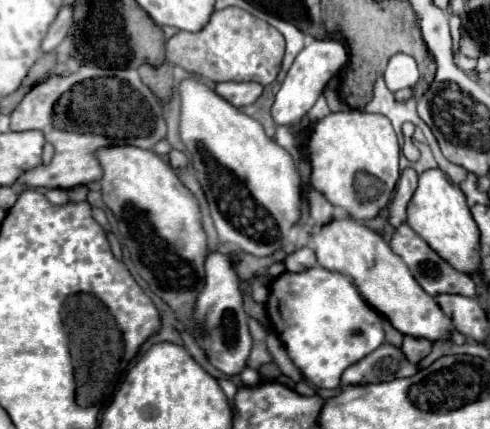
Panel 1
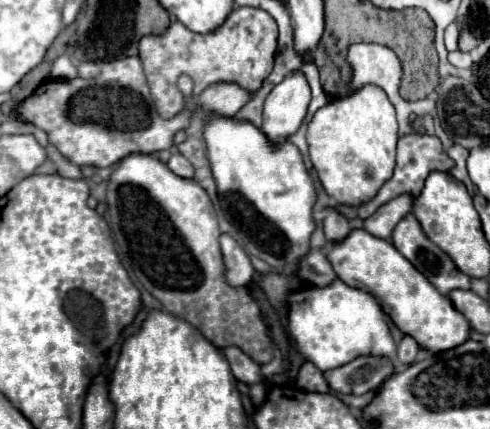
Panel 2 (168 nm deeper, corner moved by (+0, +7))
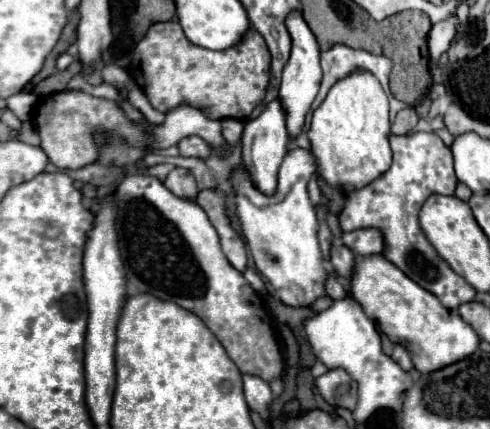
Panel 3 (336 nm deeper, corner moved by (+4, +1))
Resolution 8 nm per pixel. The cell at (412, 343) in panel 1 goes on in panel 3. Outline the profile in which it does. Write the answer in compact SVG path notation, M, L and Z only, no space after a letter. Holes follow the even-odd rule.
M396 345L394 347L394 353L392 353L392 359L404 369L404 371L410 371L414 365L412 365L412 359L410 359L410 353L402 347L402 345Z

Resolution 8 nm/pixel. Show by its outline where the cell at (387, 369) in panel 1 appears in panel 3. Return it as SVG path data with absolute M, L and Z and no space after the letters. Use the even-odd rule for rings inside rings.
M332 369L314 381L318 393L332 407L344 407L352 411L356 407L356 383L344 369Z

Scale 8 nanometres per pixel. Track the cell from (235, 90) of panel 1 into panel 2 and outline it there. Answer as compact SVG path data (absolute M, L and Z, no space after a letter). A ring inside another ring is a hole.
M124 57L102 63L102 71L96 79L52 79L44 81L30 97L18 103L16 117L24 123L32 123L48 133L50 143L74 165L110 167L130 153L158 153L172 147L176 131L184 129L190 121L194 105L214 113L232 117L250 101L250 93L238 83L214 83L200 95L192 95L190 77L180 77L180 91L186 97L186 109L174 119L162 119L150 105L148 83L142 83L142 63L138 57Z

